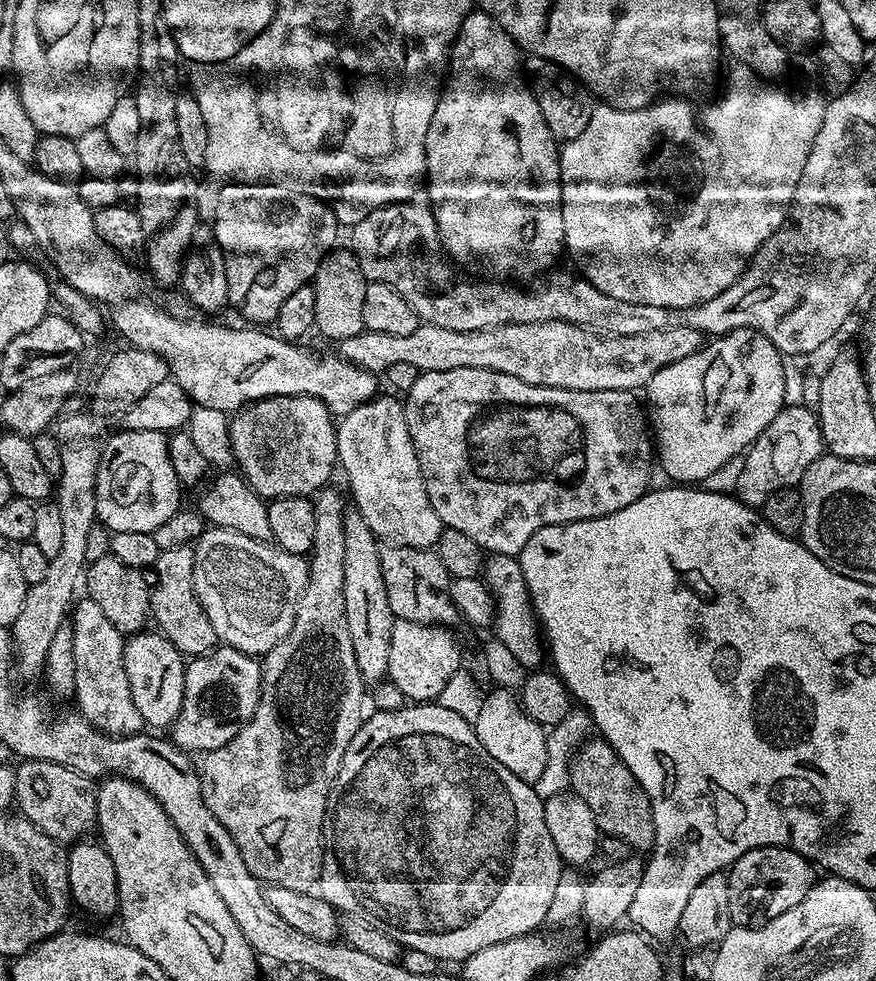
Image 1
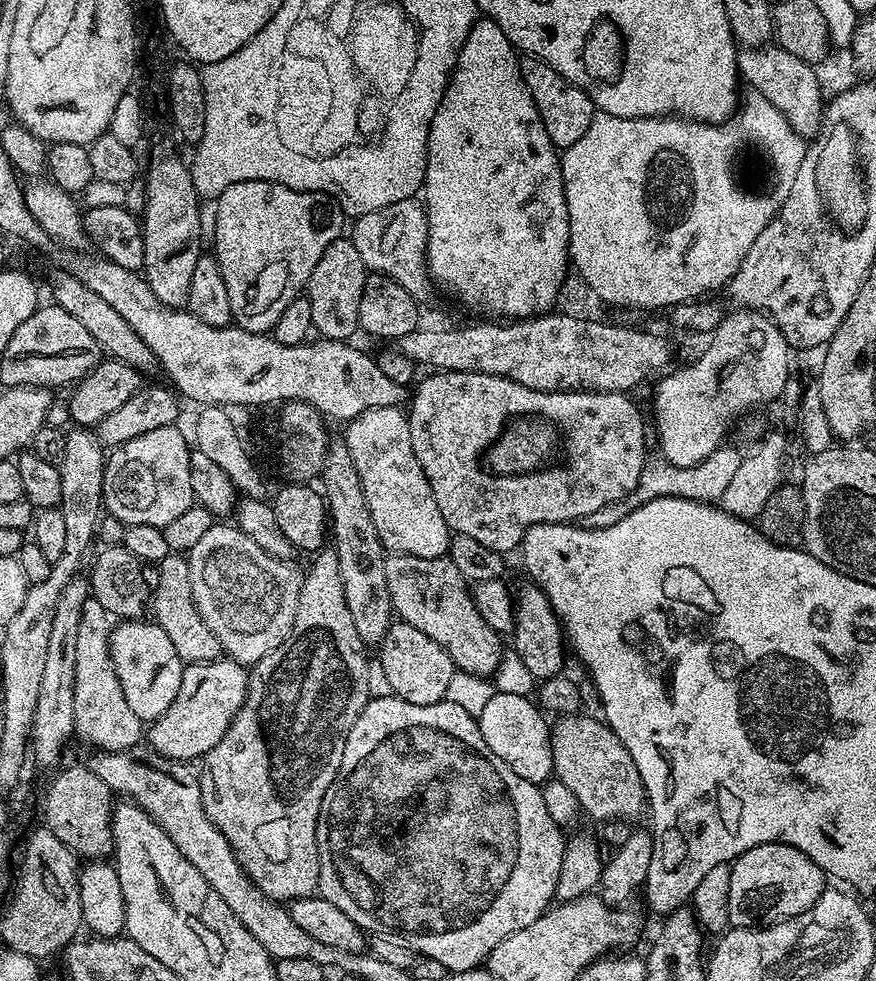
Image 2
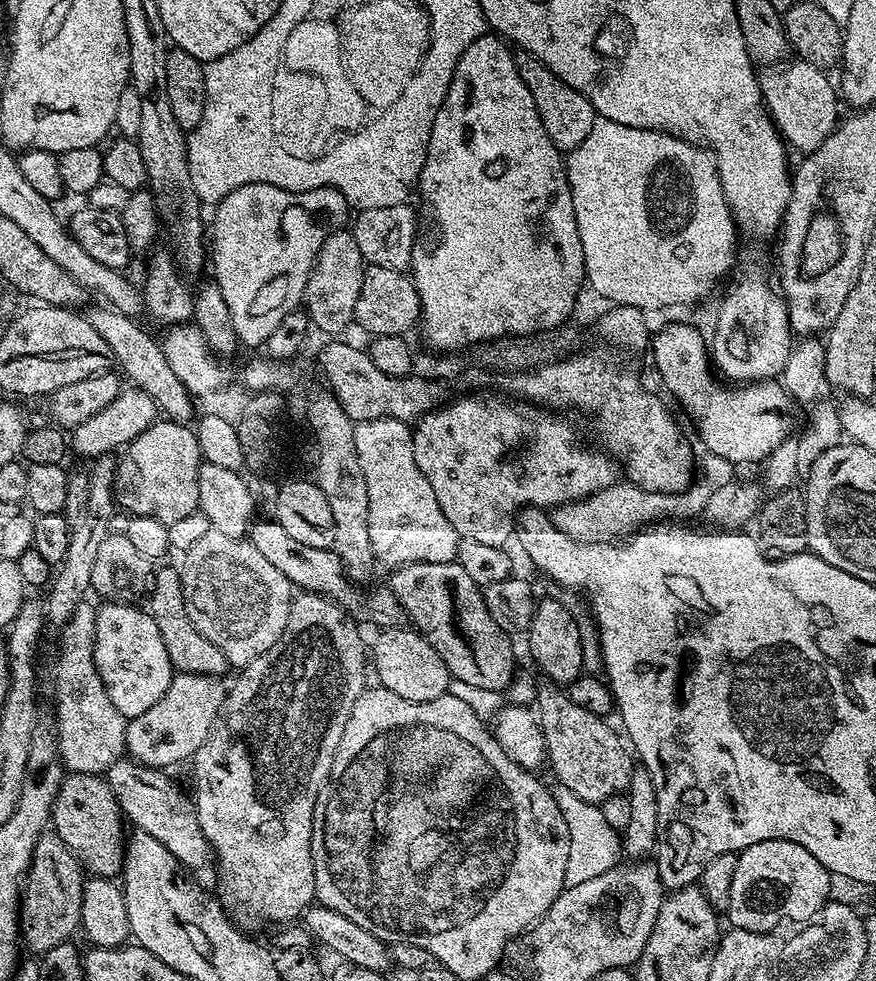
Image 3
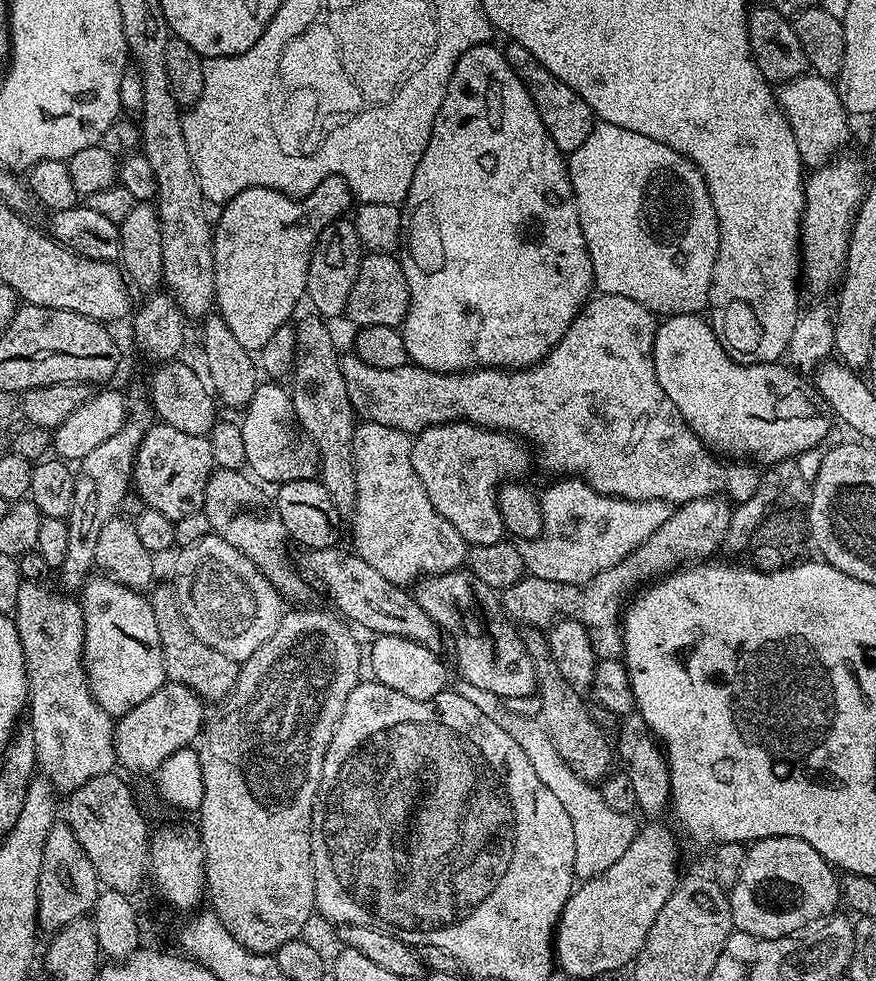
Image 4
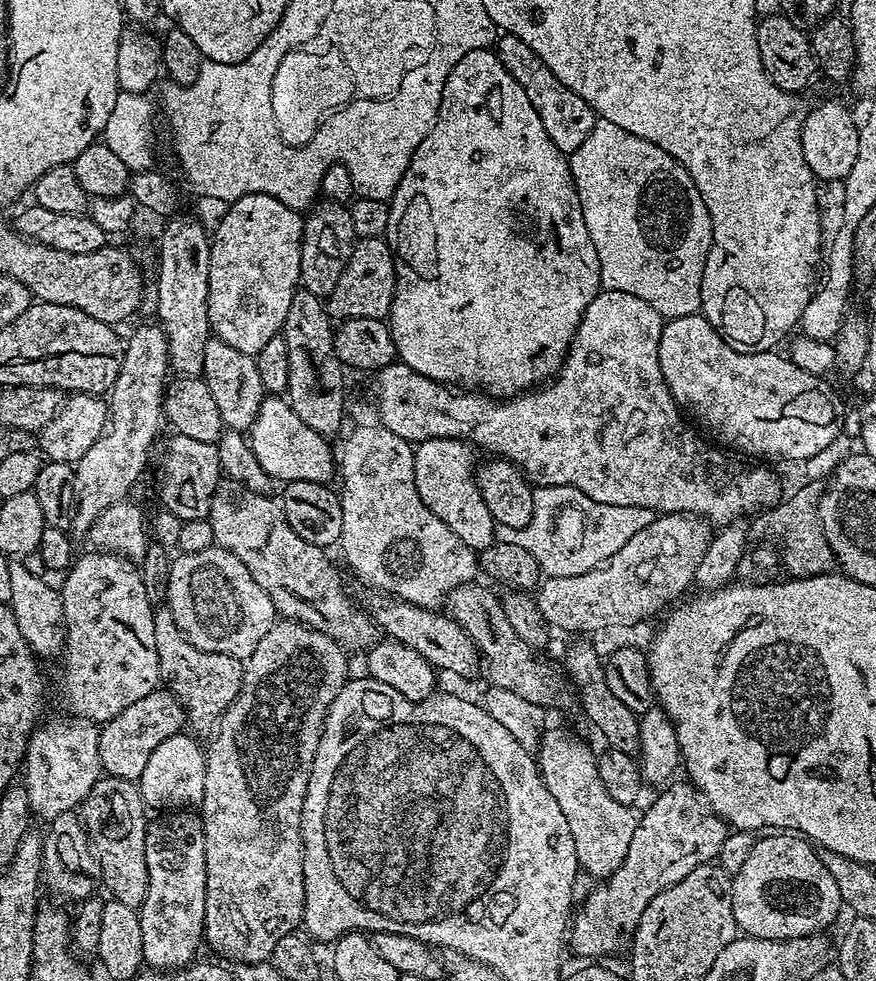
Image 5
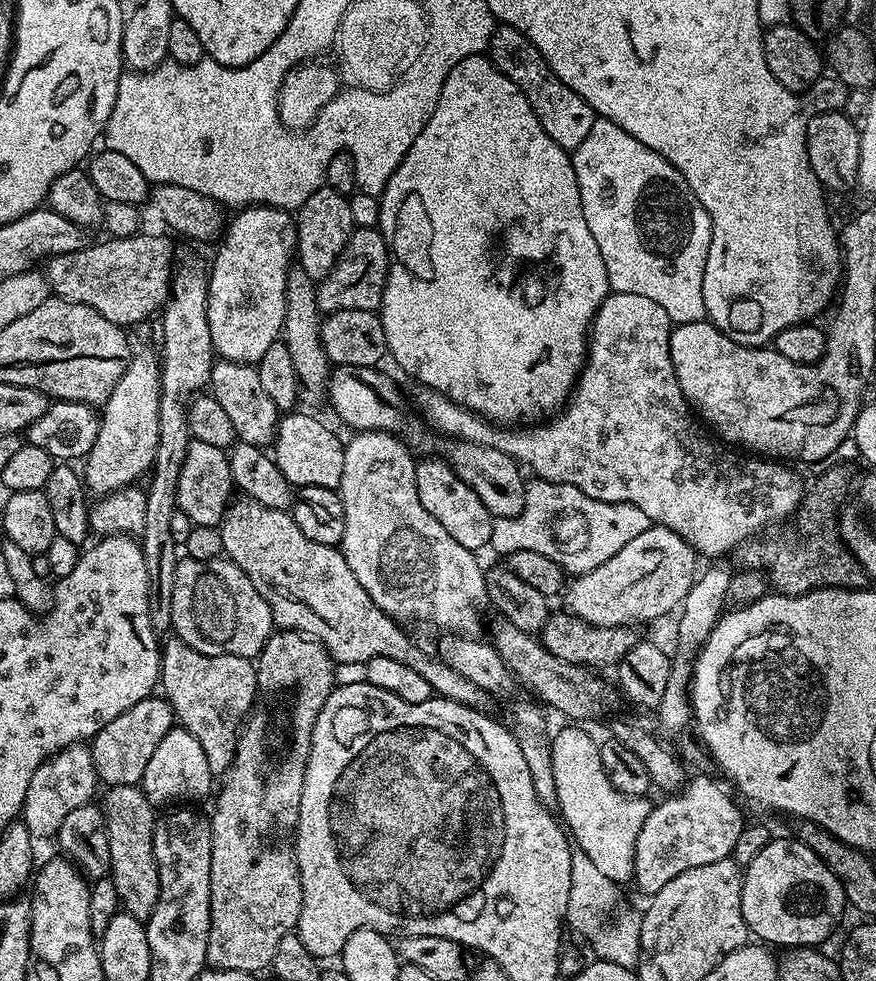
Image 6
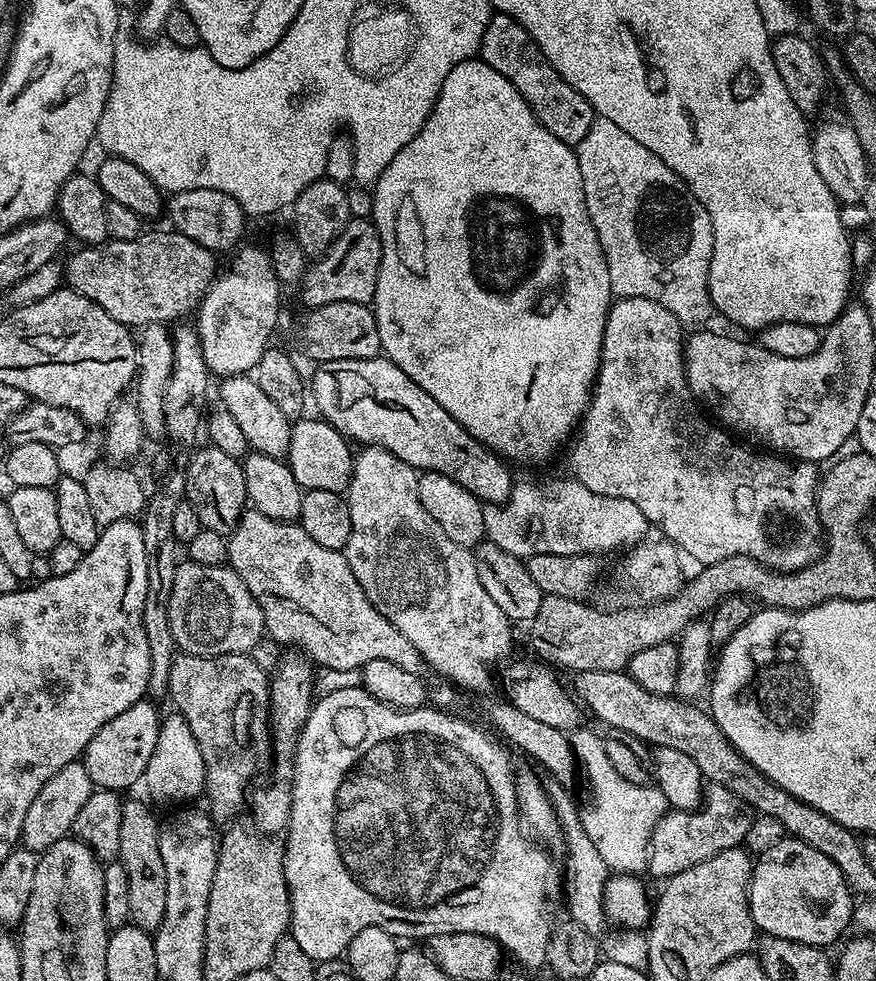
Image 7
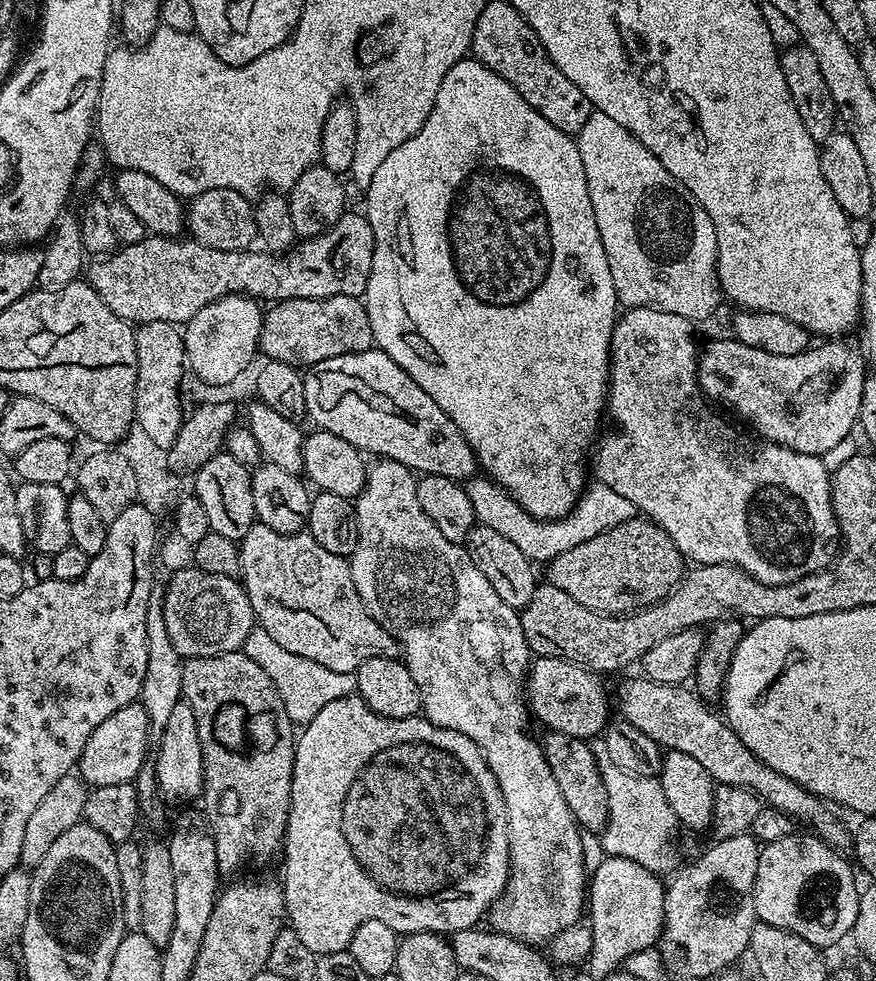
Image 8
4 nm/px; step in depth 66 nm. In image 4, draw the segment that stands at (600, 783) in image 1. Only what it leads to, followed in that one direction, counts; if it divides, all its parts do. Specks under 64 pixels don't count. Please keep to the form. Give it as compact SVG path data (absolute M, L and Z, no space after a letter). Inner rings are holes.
M528 626L520 632L520 642L534 666L536 680L536 699L540 712L541 727L552 740L558 754L570 767L589 782L604 779L611 768L612 748L603 732L603 727L596 722L591 709L584 704L583 695L573 690L554 662L548 645L548 637L539 627Z

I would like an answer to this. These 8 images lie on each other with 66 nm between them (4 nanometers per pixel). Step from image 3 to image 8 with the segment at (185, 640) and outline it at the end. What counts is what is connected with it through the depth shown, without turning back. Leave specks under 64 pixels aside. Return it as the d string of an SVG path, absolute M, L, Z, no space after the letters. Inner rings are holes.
M243 650L235 652L223 652L217 656L194 656L184 660L182 666L182 682L180 694L183 703L192 705L194 718L198 726L198 742L202 746L202 762L204 763L204 790L202 793L202 805L204 804L203 819L211 833L212 842L216 847L216 867L221 873L236 872L247 864L268 864L272 859L277 859L282 848L282 841L288 833L288 811L290 810L290 798L292 797L292 754L294 751L294 724L289 720L284 709L282 698L276 692L275 686L267 677L261 666L252 662Z

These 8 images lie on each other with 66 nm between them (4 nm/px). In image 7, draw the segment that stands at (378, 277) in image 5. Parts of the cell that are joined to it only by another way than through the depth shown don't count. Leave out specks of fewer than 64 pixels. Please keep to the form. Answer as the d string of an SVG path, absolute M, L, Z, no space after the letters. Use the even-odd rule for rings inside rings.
M352 218L338 234L336 241L321 256L315 257L304 271L304 277L298 289L298 295L311 310L318 306L330 306L330 302L358 302L371 305L378 286L378 270L382 262L382 242L375 224L368 218Z

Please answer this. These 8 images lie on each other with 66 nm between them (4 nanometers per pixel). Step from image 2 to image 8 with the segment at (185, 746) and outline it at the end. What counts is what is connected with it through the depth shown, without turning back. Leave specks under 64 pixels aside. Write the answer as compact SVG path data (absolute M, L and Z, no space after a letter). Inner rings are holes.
M139 702L122 706L122 710L114 710L114 714L110 714L110 718L106 718L106 722L102 722L90 738L86 738L86 746L82 746L78 765L80 779L89 789L133 783L146 762L147 750L148 753L150 750L148 736L148 715Z

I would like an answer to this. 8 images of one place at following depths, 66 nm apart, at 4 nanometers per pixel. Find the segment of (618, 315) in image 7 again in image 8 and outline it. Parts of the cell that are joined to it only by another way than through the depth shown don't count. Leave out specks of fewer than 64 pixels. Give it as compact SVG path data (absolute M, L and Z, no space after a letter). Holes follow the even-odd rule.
M630 308L617 319L616 329L612 335L612 363L608 381L608 398L606 412L616 423L616 429L608 437L599 441L594 452L594 476L597 481L615 493L622 494L627 501L632 502L637 513L643 514L653 524L657 524L678 546L681 556L689 561L701 564L732 564L750 574L760 584L766 586L782 586L798 582L810 574L820 572L829 567L838 555L838 545L841 543L840 527L832 505L832 477L821 457L802 454L790 450L781 444L773 444L770 440L747 436L739 432L732 424L727 424L720 416L712 413L713 405L706 399L698 375L698 344L692 337L693 321L682 318L682 314L666 314L657 308Z

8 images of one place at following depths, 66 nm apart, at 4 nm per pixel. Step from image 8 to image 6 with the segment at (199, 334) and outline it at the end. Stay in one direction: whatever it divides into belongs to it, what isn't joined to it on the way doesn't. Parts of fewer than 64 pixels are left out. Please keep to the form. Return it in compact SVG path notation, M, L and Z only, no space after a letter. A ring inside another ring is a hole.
M258 204L244 206L236 217L227 221L219 237L220 249L208 272L208 321L212 351L219 359L256 365L274 342L281 339L286 314L286 278L296 251L296 222L293 213L273 210Z

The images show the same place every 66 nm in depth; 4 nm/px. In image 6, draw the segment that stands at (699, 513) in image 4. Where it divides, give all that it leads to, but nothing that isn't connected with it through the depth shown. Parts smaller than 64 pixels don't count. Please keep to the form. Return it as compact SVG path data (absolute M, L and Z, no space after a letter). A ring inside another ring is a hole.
M651 526L631 539L622 550L612 558L607 558L600 566L569 579L562 592L563 607L588 624L607 628L637 626L636 624L642 624L646 620L660 620L667 612L675 613L684 603L687 592L698 577L696 560L698 561L698 553L677 532Z

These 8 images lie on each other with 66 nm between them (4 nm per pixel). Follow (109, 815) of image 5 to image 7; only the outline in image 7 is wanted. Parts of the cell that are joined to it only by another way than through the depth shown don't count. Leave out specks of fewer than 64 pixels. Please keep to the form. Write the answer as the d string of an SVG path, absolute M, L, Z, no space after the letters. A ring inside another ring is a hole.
M125 799L122 803L122 838L120 839L120 854L118 862L126 870L126 878L128 879L128 885L130 886L130 920L136 927L147 932L149 934L155 933L157 926L162 922L162 916L166 914L166 866L162 866L162 853L158 851L158 838L160 837L161 821L156 820L156 816L143 804L140 800L128 800Z

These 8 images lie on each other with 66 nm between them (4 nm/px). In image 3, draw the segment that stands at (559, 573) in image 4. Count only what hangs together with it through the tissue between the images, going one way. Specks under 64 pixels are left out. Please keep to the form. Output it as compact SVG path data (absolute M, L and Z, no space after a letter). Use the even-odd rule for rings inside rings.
M709 452L704 456L701 464L699 461L696 477L686 491L678 493L646 491L631 481L622 480L607 487L606 490L595 492L586 499L561 504L552 514L555 526L563 533L569 534L573 540L607 543L627 537L633 531L639 531L665 518L690 520L694 515L701 515L711 495L736 476L735 465L728 459Z

